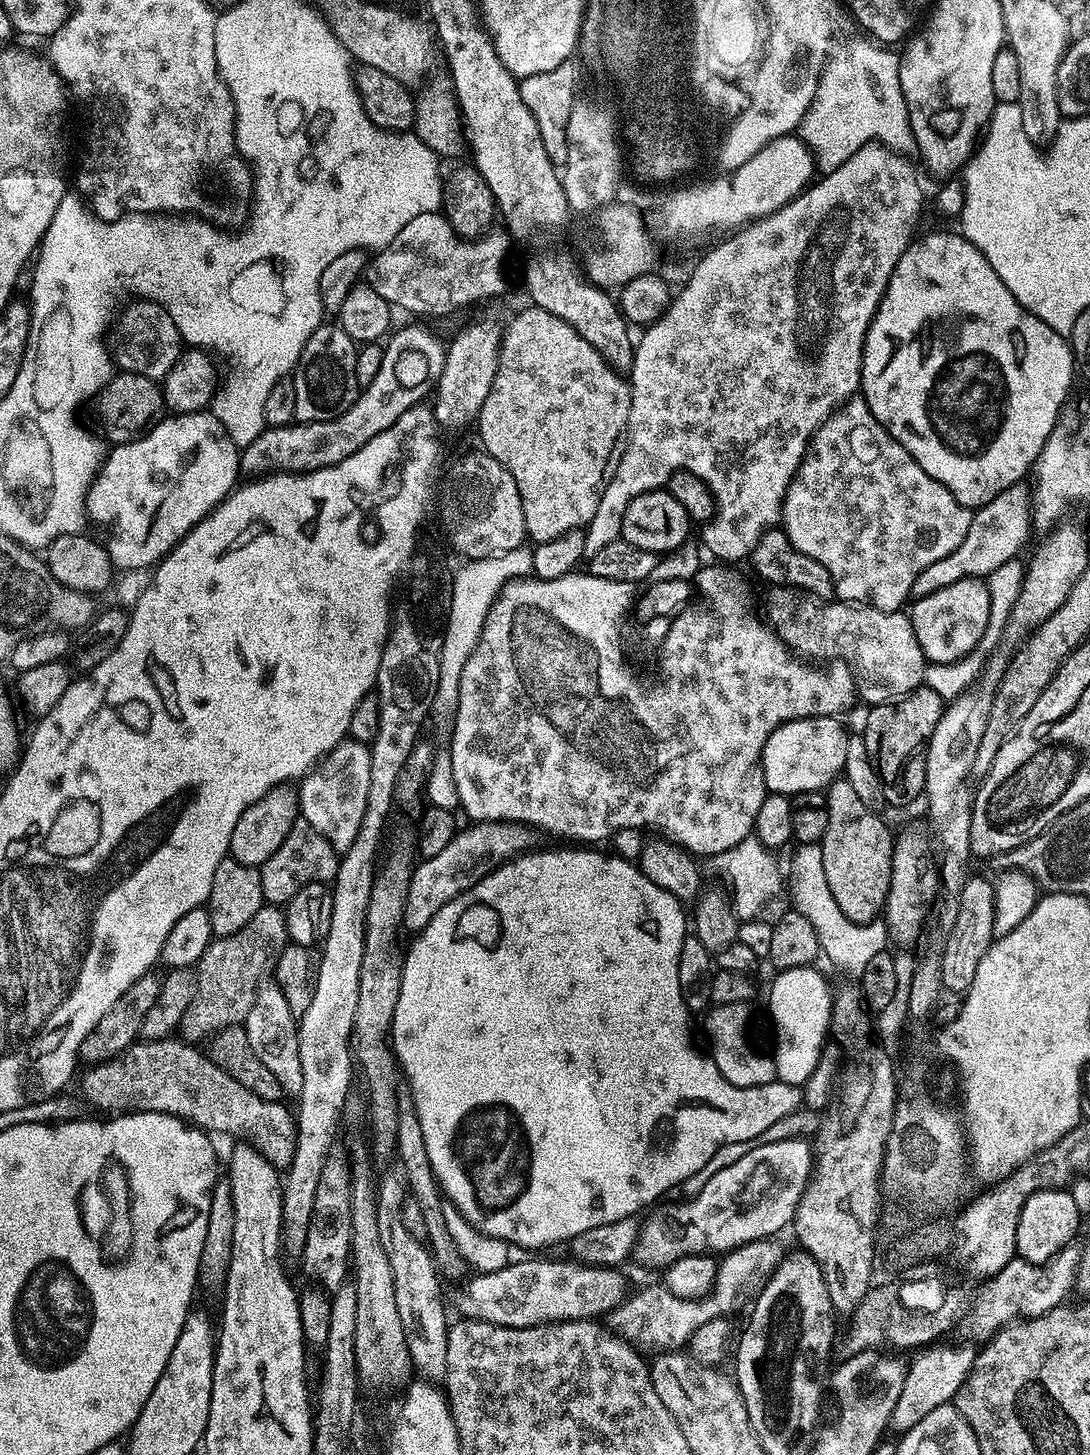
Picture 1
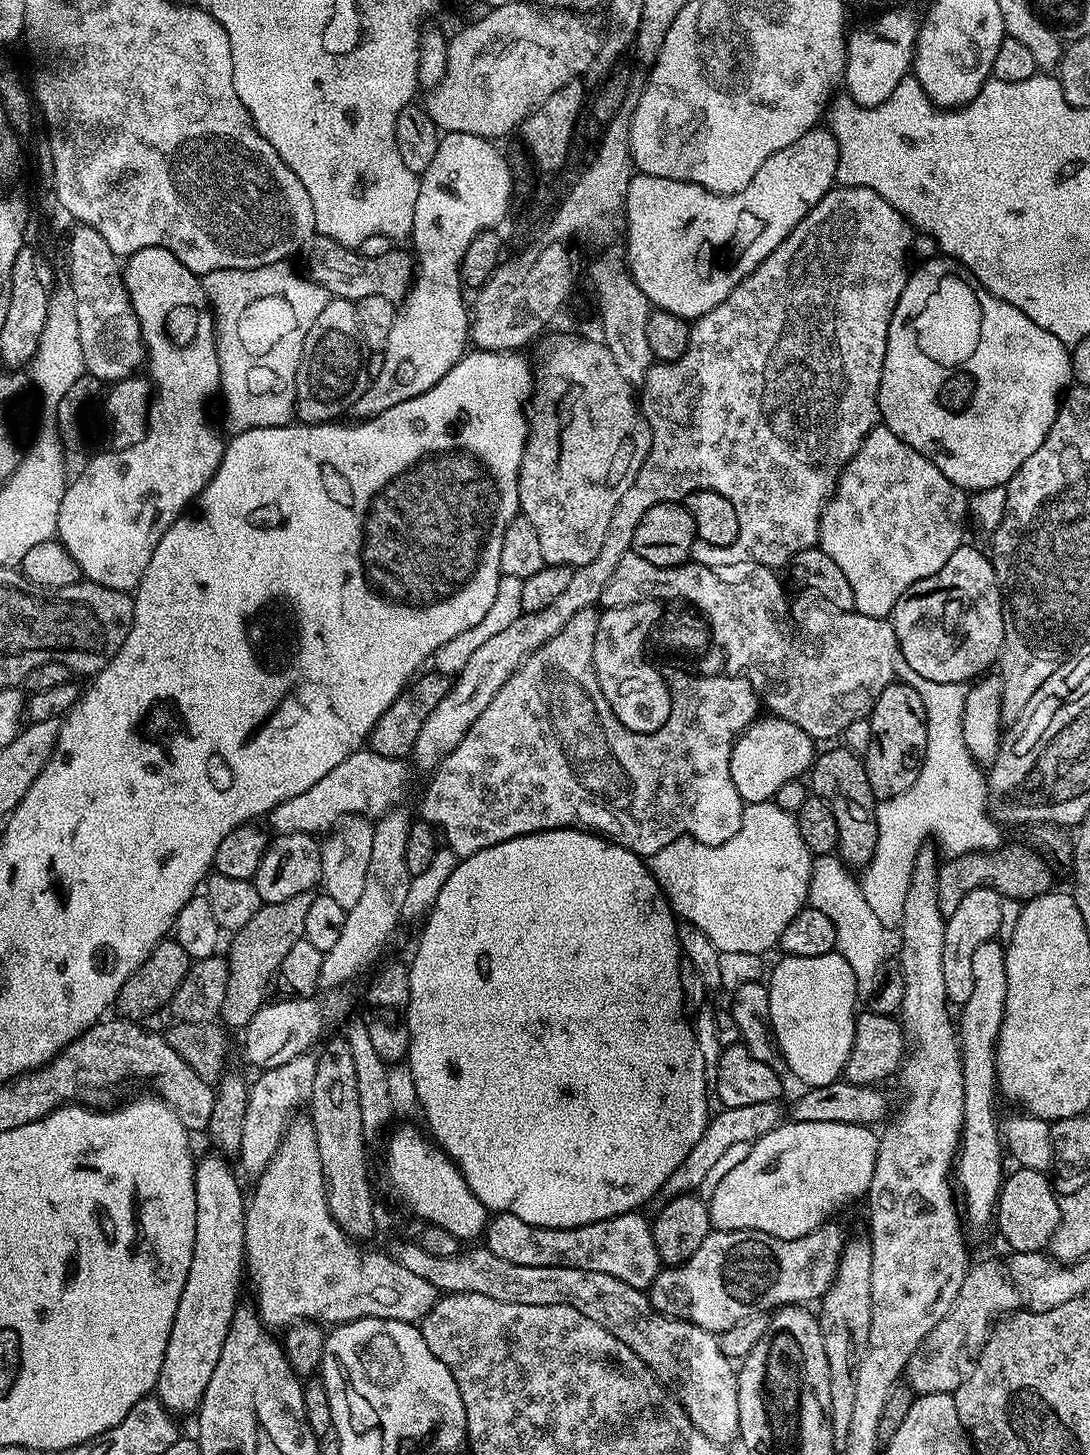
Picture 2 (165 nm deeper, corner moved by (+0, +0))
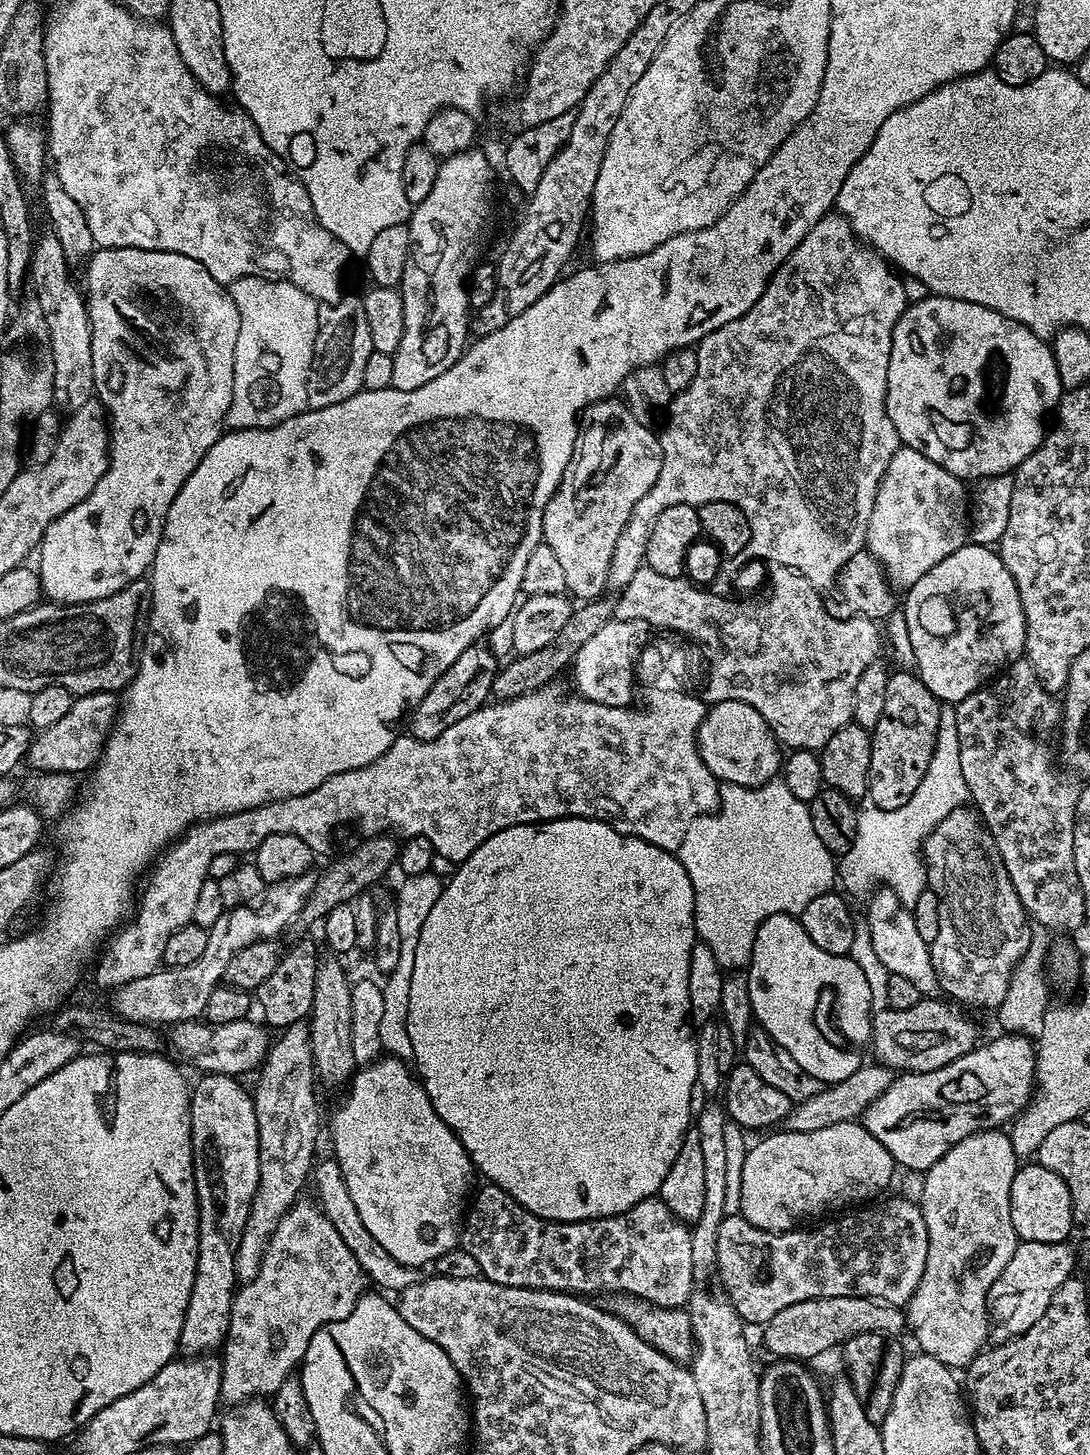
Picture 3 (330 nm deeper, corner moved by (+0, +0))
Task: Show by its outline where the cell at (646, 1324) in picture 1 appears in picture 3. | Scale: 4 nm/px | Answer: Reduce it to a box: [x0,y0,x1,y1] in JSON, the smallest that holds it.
[714,1196,926,1326]

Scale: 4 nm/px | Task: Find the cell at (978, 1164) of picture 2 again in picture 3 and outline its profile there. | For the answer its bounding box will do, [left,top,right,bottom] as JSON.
[906,1130,1018,1370]

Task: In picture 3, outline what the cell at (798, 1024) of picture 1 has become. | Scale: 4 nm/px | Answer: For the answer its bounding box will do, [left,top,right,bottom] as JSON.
[746,914,874,1086]

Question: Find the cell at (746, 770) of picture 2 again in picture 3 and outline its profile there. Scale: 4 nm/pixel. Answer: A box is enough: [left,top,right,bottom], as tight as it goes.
[696,700,782,788]

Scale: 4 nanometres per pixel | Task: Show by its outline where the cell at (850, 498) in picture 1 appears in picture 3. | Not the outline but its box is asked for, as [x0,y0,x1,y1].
[864,446,969,589]

